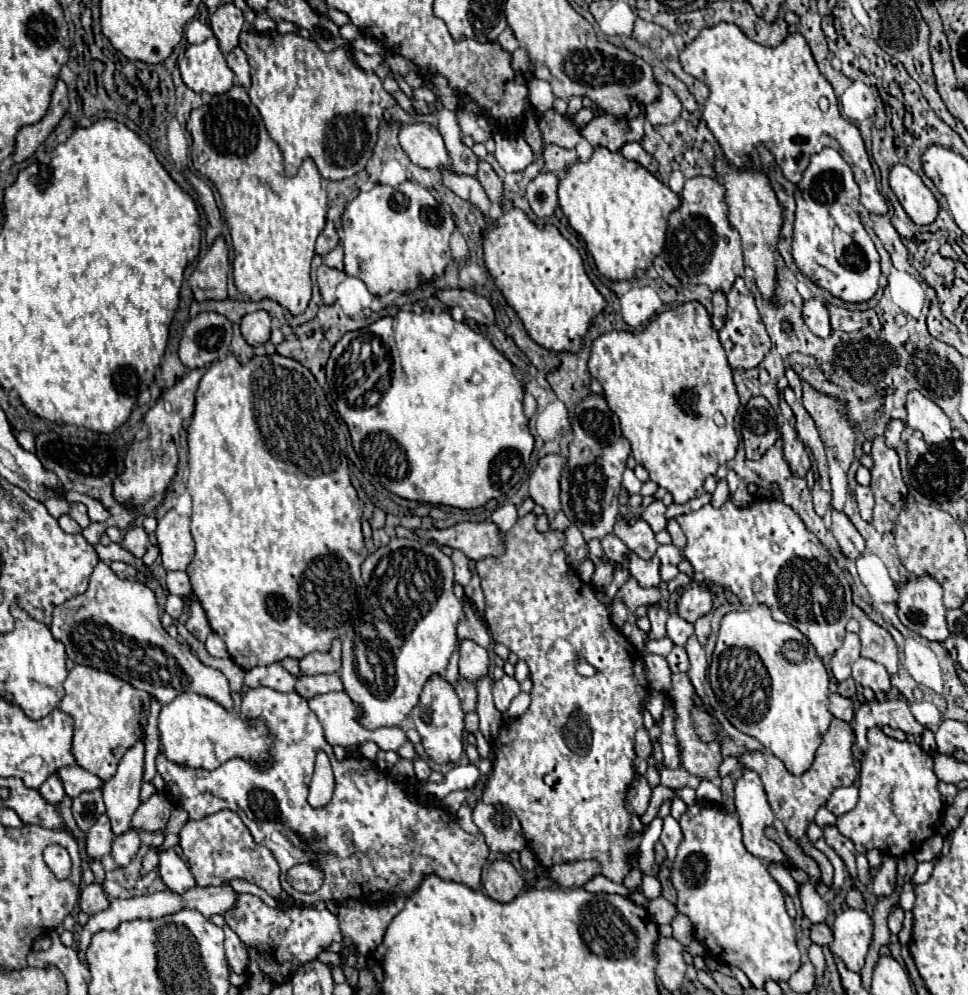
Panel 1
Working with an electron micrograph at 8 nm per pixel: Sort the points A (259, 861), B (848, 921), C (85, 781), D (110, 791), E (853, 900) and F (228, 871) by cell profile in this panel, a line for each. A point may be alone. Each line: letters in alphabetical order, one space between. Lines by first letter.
A F
B
C
D
E

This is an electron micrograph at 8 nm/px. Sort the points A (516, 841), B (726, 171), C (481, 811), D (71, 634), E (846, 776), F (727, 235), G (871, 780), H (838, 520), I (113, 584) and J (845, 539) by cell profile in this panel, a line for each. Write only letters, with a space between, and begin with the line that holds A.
A C
B
D I
E
F
G
H J

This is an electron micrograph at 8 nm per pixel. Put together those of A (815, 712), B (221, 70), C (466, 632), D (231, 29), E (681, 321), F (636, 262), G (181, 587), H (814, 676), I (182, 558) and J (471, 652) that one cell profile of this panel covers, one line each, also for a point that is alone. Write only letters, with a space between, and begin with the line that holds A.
A H
B
C
D
E
F
G
I
J

